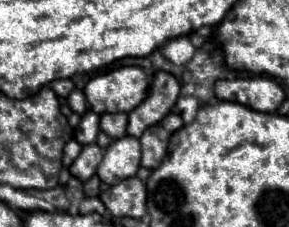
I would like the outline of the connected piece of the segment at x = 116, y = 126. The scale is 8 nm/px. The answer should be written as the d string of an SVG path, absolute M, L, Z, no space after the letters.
M106 113L100 117L100 129L108 133L112 139L124 137L126 135L126 125L128 125L128 113Z

